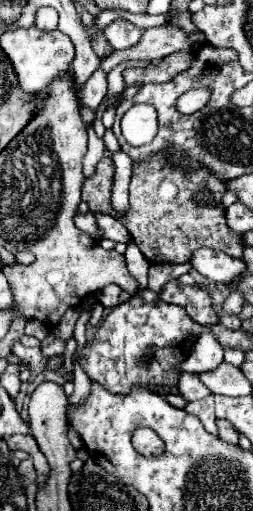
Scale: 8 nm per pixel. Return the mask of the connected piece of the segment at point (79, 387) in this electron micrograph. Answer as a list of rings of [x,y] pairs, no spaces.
[[[74,366],[74,392],[70,396],[70,404],[78,406],[88,396],[90,396],[90,380],[88,380],[88,376],[84,376],[84,372],[80,372],[80,368]]]

